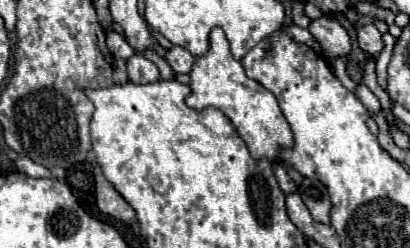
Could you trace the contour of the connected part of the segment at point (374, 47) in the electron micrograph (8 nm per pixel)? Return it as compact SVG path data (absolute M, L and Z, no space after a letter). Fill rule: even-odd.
M366 24L362 30L358 30L358 46L372 56L378 56L382 52L382 48L384 48L382 34L378 32L378 28L374 24Z

